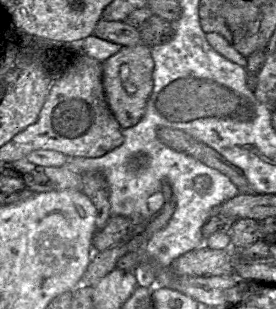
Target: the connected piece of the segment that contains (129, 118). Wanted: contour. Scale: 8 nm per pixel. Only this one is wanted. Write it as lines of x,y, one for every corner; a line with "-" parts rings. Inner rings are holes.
141,43
122,47
119,52
102,63
102,81
109,108
121,128
136,125
144,116
147,101
153,91
154,60
151,48

